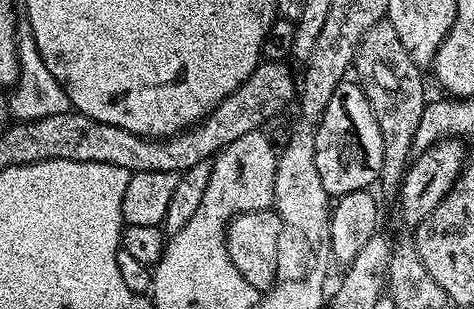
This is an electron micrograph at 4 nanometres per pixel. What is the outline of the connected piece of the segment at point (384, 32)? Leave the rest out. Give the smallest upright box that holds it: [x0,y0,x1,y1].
[353,19,429,194]

